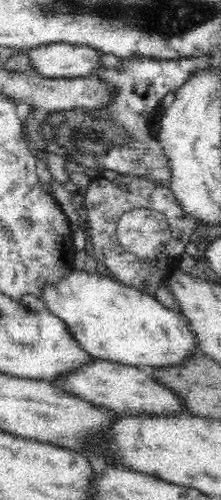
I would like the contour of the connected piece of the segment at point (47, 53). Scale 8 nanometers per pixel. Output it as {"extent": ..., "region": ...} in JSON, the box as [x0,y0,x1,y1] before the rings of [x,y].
{"extent":[27,43,102,79],"region":[[[50,43],[27,50],[31,68],[52,79],[68,79],[95,74],[102,66],[97,49],[86,45]]]}

